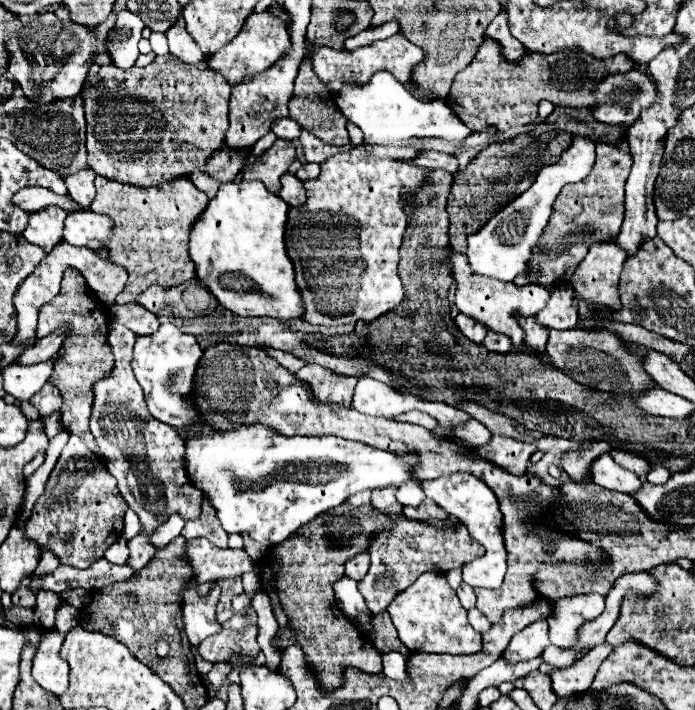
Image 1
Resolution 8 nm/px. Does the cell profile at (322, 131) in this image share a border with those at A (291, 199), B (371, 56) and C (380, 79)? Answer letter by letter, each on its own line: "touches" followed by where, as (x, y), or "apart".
A: apart
B: touches (316, 73)
C: touches (340, 111)

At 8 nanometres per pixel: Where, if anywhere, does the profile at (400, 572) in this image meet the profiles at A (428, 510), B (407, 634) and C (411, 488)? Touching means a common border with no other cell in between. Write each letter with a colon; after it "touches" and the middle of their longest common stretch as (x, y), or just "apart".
A: touches (411, 519)
B: touches (413, 583)
C: touches (397, 498)

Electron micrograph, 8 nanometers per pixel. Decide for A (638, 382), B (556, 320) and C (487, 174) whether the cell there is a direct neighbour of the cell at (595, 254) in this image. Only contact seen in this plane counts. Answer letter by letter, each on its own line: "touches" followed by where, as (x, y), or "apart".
A: touches (588, 329)
B: touches (575, 302)
C: apart

